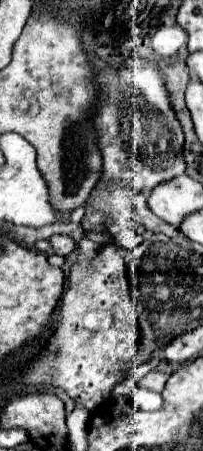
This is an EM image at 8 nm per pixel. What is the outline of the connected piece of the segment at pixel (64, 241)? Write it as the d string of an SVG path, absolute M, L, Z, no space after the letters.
M54 235L54 237L50 237L50 243L52 243L54 253L56 255L64 255L64 257L76 249L74 239L68 237L68 235Z

